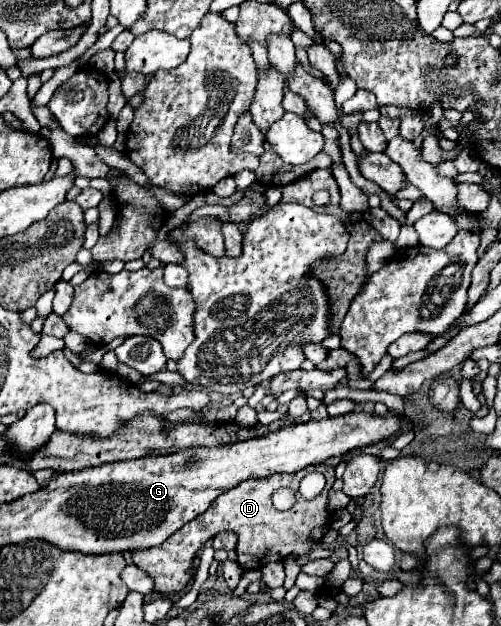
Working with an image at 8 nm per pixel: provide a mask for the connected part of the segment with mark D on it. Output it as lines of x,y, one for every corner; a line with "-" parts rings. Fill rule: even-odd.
325,463
315,465
315,467
305,467
303,471
297,471
295,475
273,475
267,479
243,481
237,487
229,489
227,493
219,495
203,515
195,517
191,523
187,523
187,527
183,527
183,531
177,531
175,535
171,535
171,539
167,539
159,547
133,551
133,561
137,567
147,571
155,579
155,591
179,593
191,579
193,557
197,549
201,549
209,539
213,539
221,531
237,533
239,537
237,561
245,571
263,569
267,563
283,561
287,555
301,556
303,553
309,553
315,547
311,539
311,531
329,527
335,521
333,511
329,509
329,501
327,501
327,493
333,483
335,483
335,467
325,465
-
311,471
321,471
325,475
327,479
325,489
311,501
305,501
299,495
295,495
297,503
289,511
285,513
277,511
271,500
273,491
281,487
289,487
297,491
299,481

